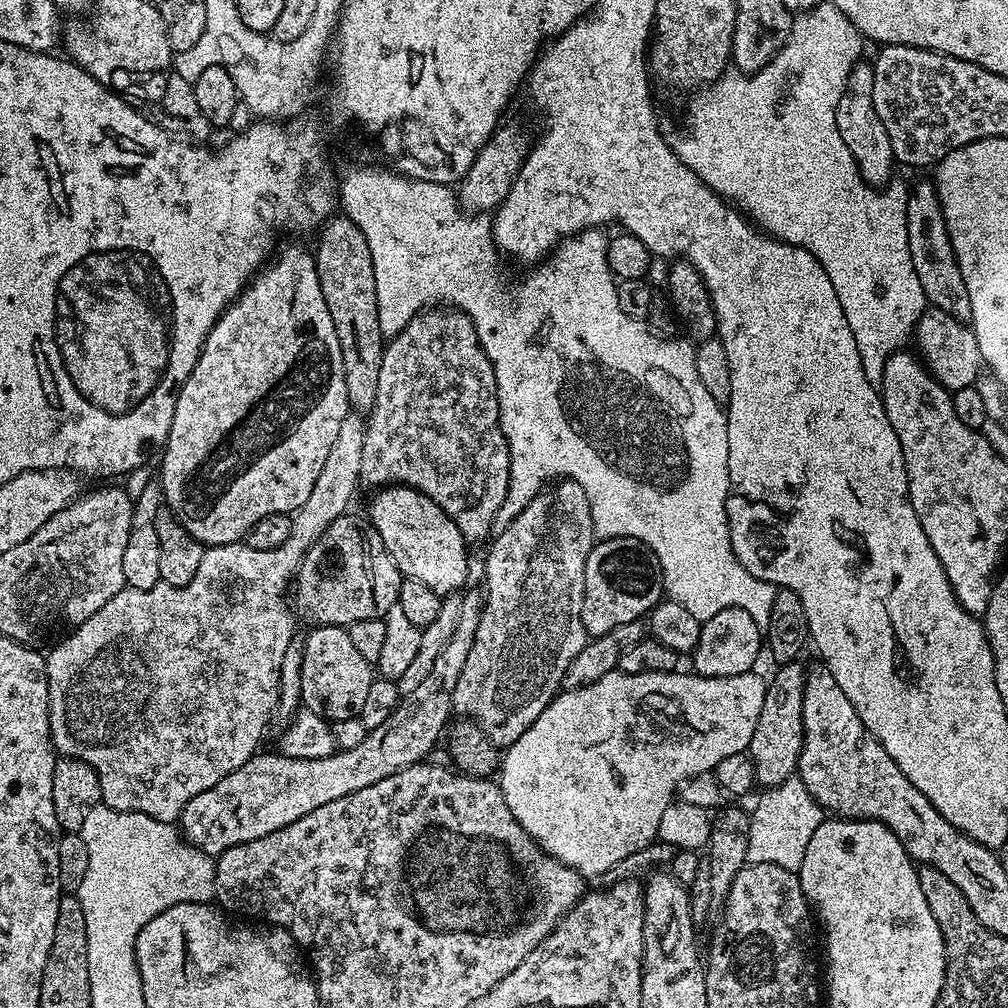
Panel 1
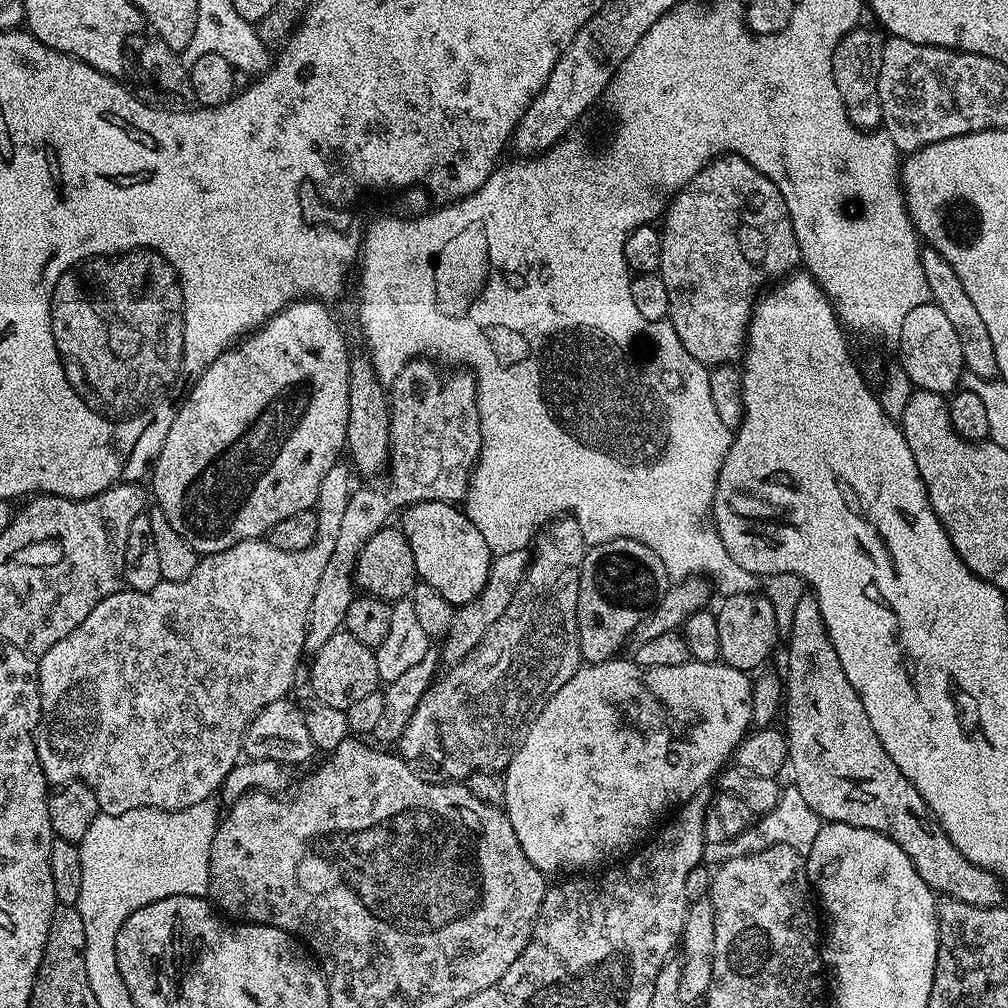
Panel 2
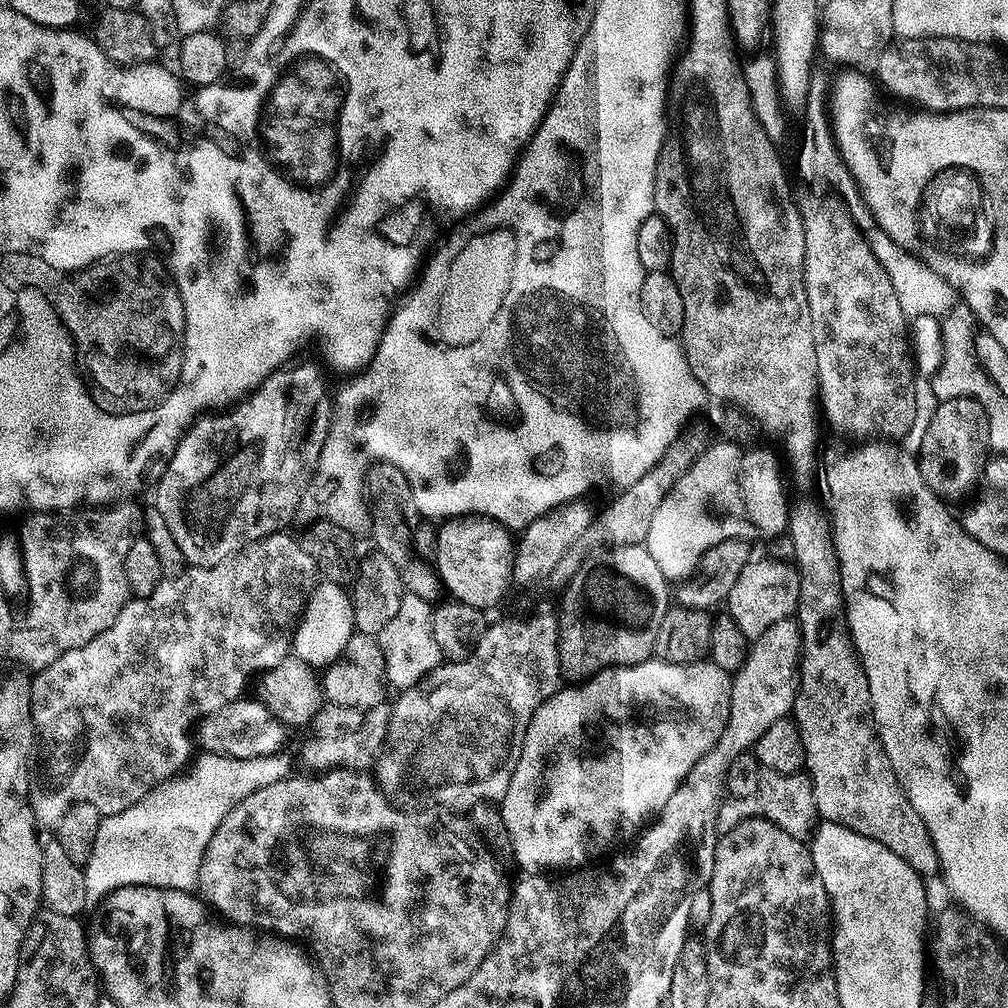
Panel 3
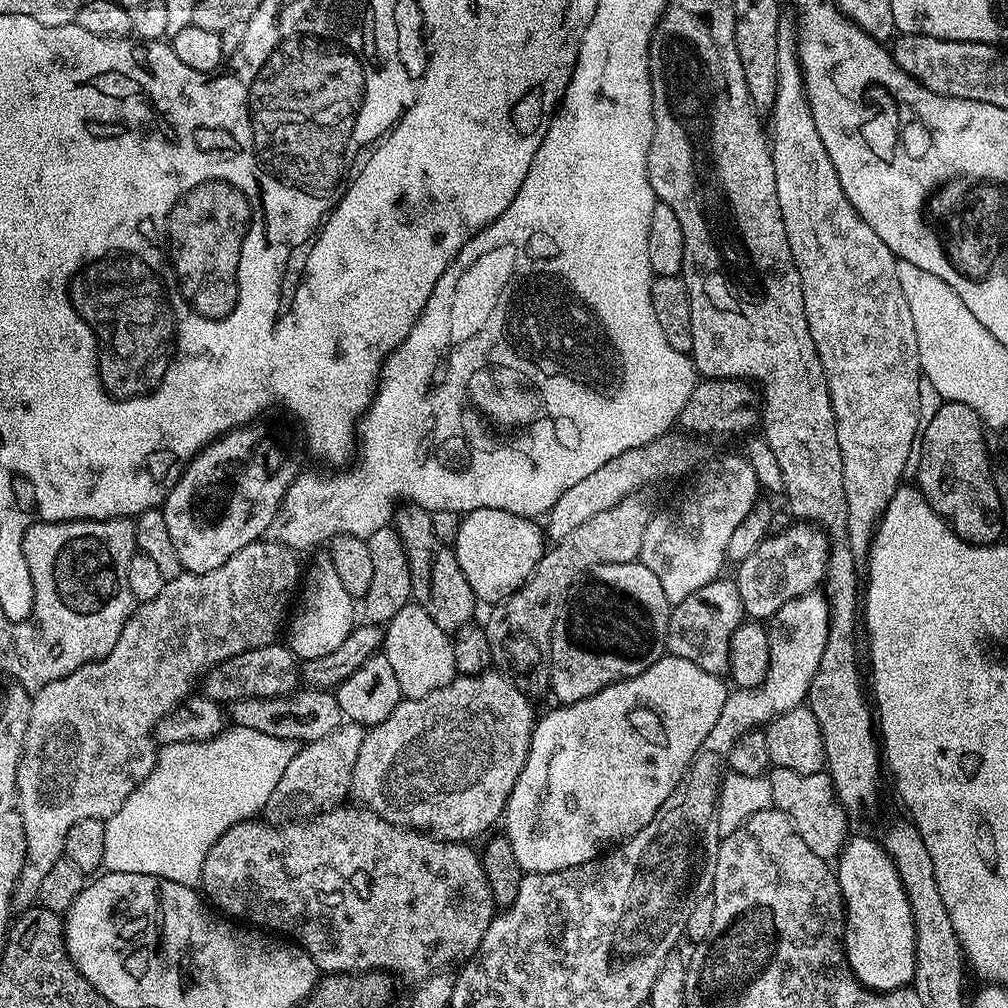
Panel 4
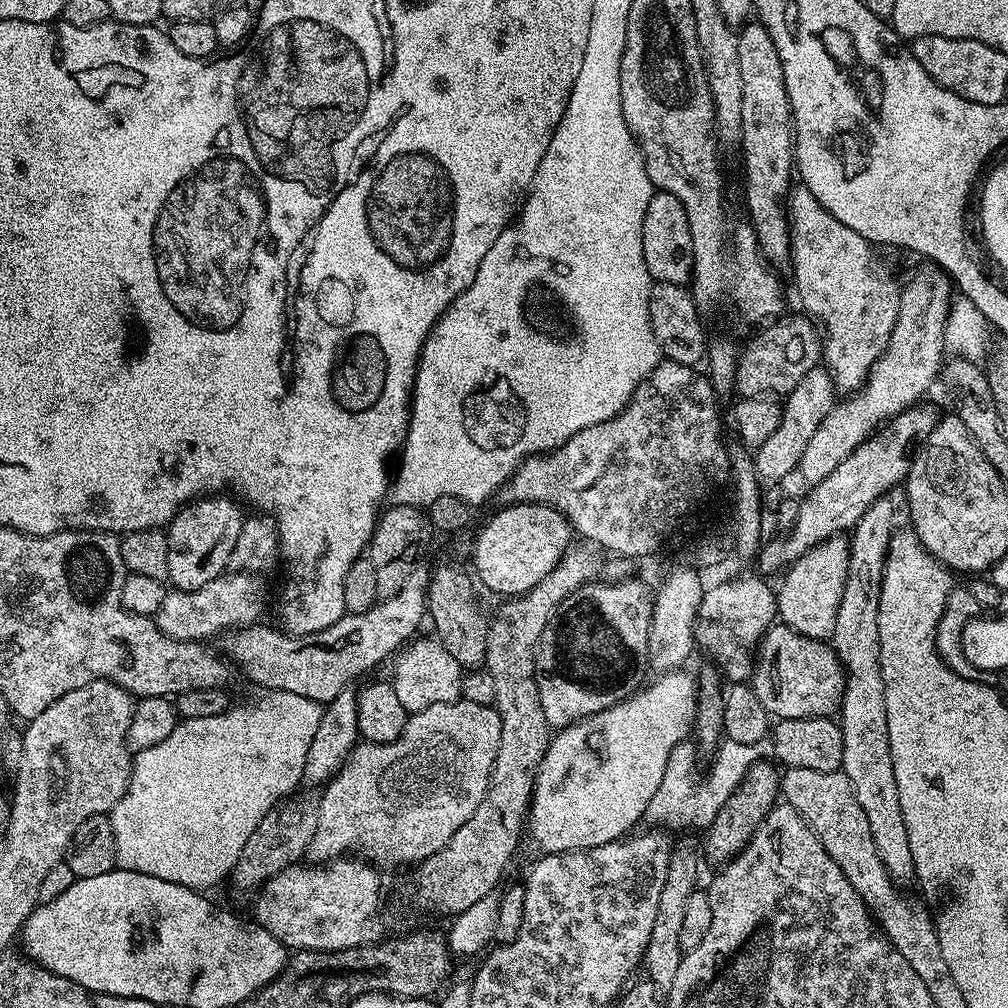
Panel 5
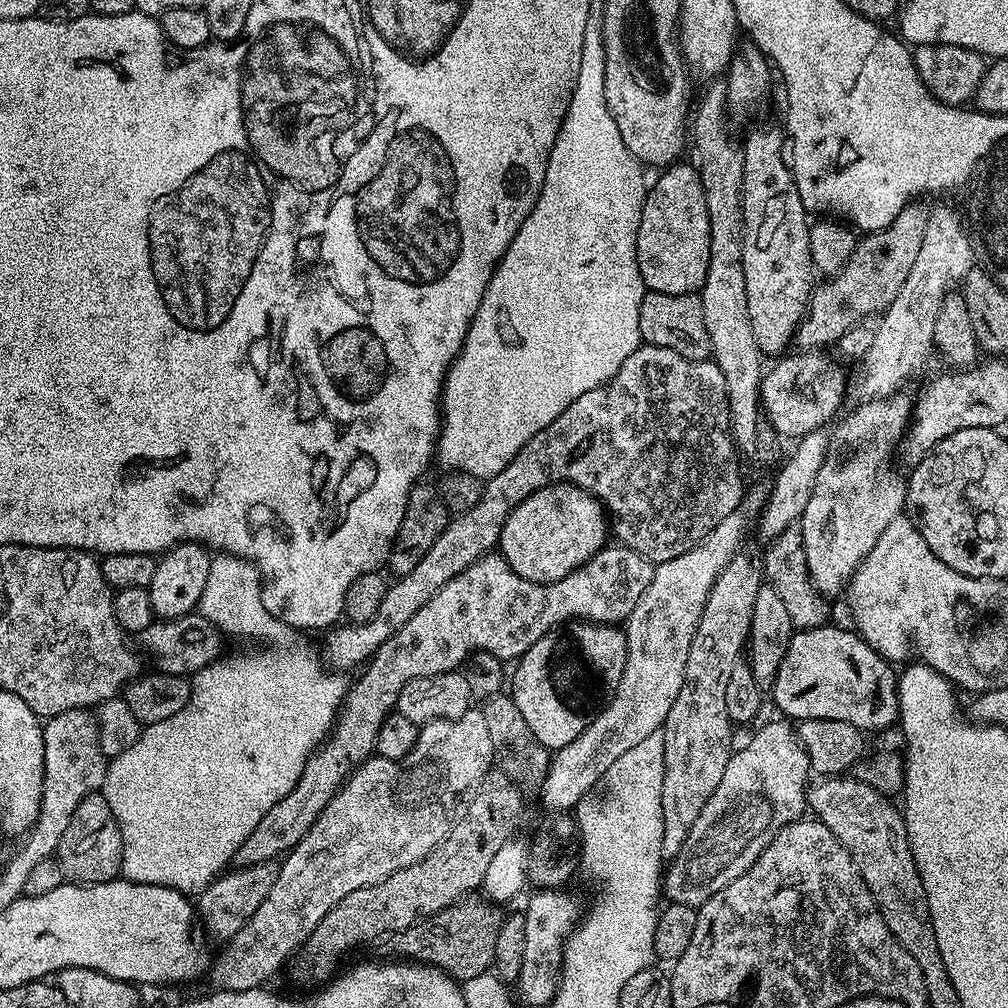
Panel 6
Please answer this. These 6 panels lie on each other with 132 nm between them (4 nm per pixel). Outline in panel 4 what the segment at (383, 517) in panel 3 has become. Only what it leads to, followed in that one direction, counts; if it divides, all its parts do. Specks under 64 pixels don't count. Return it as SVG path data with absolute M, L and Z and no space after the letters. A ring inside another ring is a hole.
M411 502L401 503L394 512L394 527L406 550L412 600L421 604L426 614L449 634L455 634L463 624L473 623L472 615L478 609L476 595L470 590L470 582L466 582L466 574L462 574L462 566L458 566L455 551L434 534L432 513Z

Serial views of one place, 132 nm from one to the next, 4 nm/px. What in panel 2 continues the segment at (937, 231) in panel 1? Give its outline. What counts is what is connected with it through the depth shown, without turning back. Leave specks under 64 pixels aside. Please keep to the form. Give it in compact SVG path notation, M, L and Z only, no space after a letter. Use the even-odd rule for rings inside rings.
M931 246L921 251L920 261L926 274L931 302L946 312L951 325L954 326L955 333L958 334L959 343L962 346L964 368L971 375L983 380L997 379L1000 371L998 358L994 354L994 342L990 342L990 330L986 330L986 322L982 322L978 310L974 307L974 301L970 298L970 294L966 294L966 286L962 286L962 278L954 274L954 268L950 266L950 262L946 262L946 258L942 258L942 254Z

